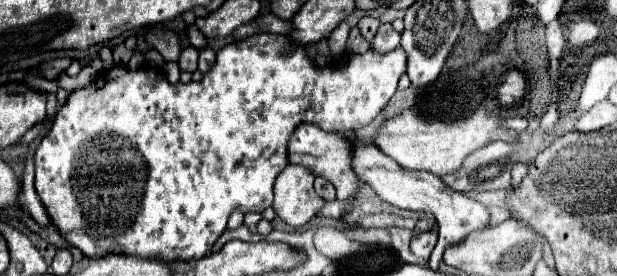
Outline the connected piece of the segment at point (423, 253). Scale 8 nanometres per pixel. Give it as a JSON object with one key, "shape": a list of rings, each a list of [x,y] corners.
{"shape":[[[427,230],[427,232],[421,232],[417,234],[413,240],[411,240],[411,252],[415,256],[421,256],[421,258],[429,258],[433,248],[437,244],[437,232],[435,230]]]}

